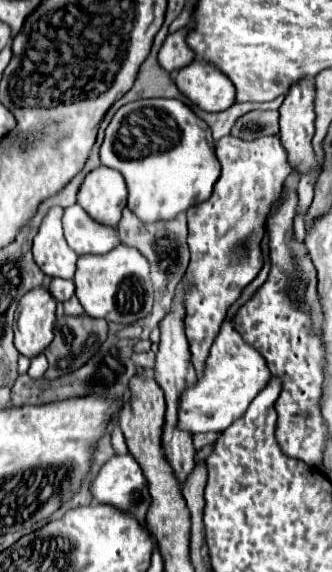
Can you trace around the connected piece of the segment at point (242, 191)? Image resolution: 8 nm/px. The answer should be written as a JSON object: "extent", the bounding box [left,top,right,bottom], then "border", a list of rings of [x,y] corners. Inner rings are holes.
{"extent":[184,134,292,376],"border":[[[228,134],[216,142],[216,156],[222,166],[222,174],[214,184],[212,196],[204,204],[196,204],[186,212],[190,246],[190,266],[186,276],[194,286],[192,292],[188,292],[188,316],[184,322],[198,376],[204,370],[204,360],[208,358],[210,346],[218,336],[228,308],[264,266],[260,250],[260,242],[266,232],[264,218],[284,186],[286,176],[292,172],[288,152],[278,134],[256,140],[242,140]],[[238,248],[244,250],[242,256],[236,254]]]}

